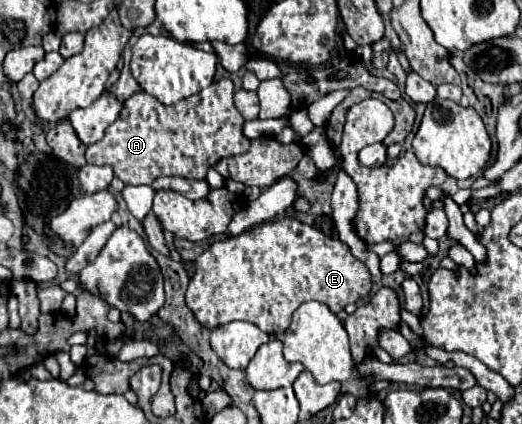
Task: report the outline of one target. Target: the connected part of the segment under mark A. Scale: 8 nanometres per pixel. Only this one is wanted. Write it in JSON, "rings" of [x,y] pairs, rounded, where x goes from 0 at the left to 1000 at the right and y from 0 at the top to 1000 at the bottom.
{"rings":[[[423,186],[404,196],[404,205],[351,233],[335,248],[312,248],[297,229],[282,224],[278,215],[262,215],[251,224],[220,281],[216,295],[205,300],[201,323],[167,347],[163,375],[174,389],[213,389],[220,417],[228,417],[239,436],[289,436],[301,417],[312,413],[339,413],[354,422],[393,422],[400,394],[408,394],[420,375],[439,366],[462,366],[473,356],[481,333],[466,318],[469,281],[454,262],[446,243],[446,196],[443,186]]]}

